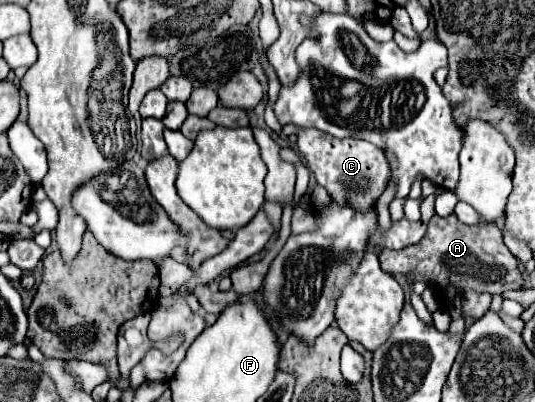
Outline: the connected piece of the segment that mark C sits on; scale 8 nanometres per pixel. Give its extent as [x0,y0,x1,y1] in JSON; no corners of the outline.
[297,128,389,210]

